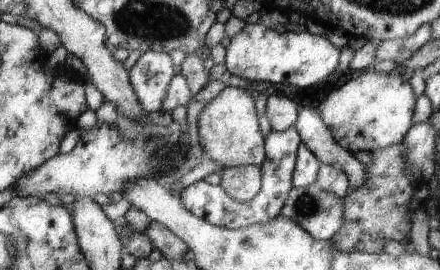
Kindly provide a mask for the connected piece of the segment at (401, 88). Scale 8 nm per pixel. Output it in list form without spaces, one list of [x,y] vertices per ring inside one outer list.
[[[369,68],[353,78],[317,107],[323,120],[330,126],[335,140],[359,156],[368,156],[385,147],[404,141],[414,125],[417,96],[413,86],[401,74],[377,72]]]

